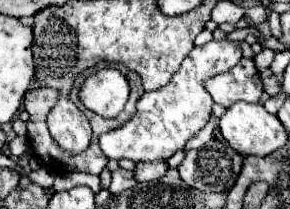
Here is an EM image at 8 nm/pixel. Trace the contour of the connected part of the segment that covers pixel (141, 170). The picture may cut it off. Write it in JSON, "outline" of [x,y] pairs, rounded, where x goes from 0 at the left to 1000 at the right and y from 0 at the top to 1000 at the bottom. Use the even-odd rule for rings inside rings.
{"outline":[[[545,770],[545,780],[476,780],[462,809],[462,847],[469,866],[538,866],[552,856],[566,828],[579,818],[572,770]]]}

